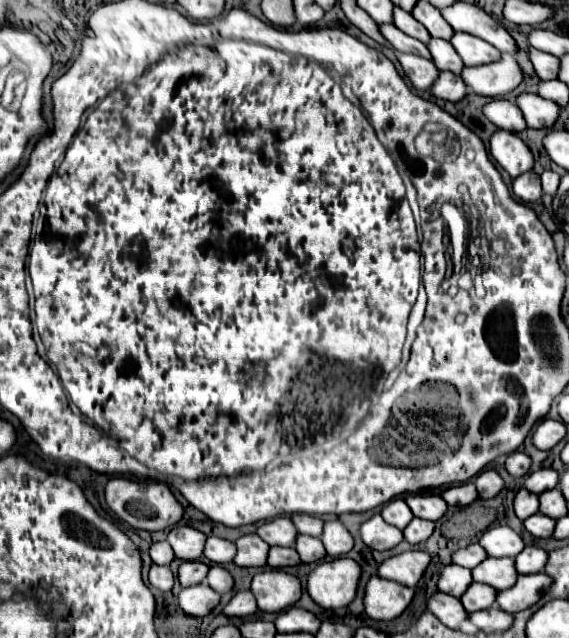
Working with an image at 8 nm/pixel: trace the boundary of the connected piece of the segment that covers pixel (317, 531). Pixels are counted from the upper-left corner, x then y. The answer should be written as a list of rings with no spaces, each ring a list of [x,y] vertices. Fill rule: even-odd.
[[[293,515],[291,519],[295,521],[295,527],[297,527],[299,533],[305,533],[305,535],[311,535],[311,537],[319,537],[323,533],[325,521],[319,519],[319,517],[313,517],[313,515]]]

